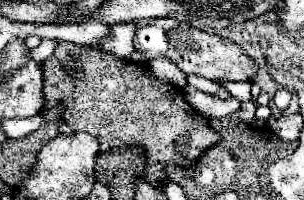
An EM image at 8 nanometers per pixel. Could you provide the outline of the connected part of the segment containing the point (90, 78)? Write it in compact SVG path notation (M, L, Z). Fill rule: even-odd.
M60 42L58 48L54 50L54 54L52 54L46 62L42 62L42 72L44 72L44 98L46 98L44 110L54 108L54 106L58 106L58 104L64 100L64 120L66 120L66 124L72 126L72 130L90 132L90 134L100 142L100 154L102 154L102 152L112 152L114 148L122 148L122 146L142 146L142 148L146 150L146 168L142 170L140 176L142 176L142 180L146 180L146 182L150 182L150 184L156 184L156 182L160 182L160 180L166 178L166 172L164 172L166 164L170 164L170 162L176 164L176 166L180 166L180 164L194 164L194 160L198 160L198 158L202 156L202 152L204 152L208 146L216 144L216 140L218 140L218 134L212 132L212 128L210 128L210 120L212 120L212 118L204 118L202 114L198 114L198 112L186 102L184 92L182 92L180 88L176 88L176 86L172 86L172 84L164 84L164 82L160 82L158 78L154 78L154 74L148 70L146 64L132 62L132 60L126 62L126 60L120 60L120 58L114 58L114 56L108 56L108 54L94 52L94 50L90 50L90 48L86 50L86 48L74 46L74 44L70 44L70 42Z

